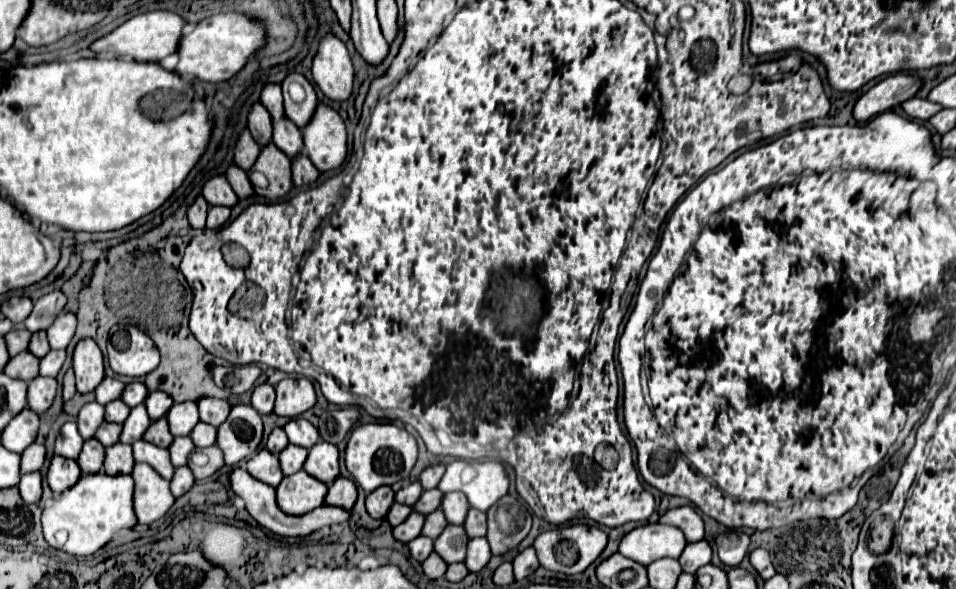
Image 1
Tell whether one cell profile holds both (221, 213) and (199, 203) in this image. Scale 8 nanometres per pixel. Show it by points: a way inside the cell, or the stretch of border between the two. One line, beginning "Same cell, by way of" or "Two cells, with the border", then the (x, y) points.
Two cells, with the border (205, 229), (209, 205)

